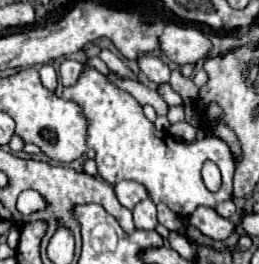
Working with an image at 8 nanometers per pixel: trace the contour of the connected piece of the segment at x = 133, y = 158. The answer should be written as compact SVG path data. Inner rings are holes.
M86 70L74 86L62 90L62 98L74 100L74 102L78 102L82 106L82 110L86 114L86 120L88 120L88 146L94 148L94 152L96 152L96 164L98 164L98 174L106 182L110 182L110 184L116 184L116 182L122 182L122 180L140 182L140 184L144 184L148 188L150 200L154 204L164 202L172 212L176 212L182 218L190 216L196 206L210 206L210 208L214 208L218 202L224 202L224 200L230 200L232 198L234 162L232 162L230 148L226 146L226 142L218 142L218 138L214 138L214 136L212 138L204 138L204 140L200 140L196 144L182 144L182 142L170 138L170 134L156 130L156 126L144 116L142 106L136 102L134 96L130 96L124 90L118 90L98 70ZM206 160L212 160L220 168L222 186L220 186L218 192L206 190L206 186L202 182L200 170L202 170L202 166L204 166Z

